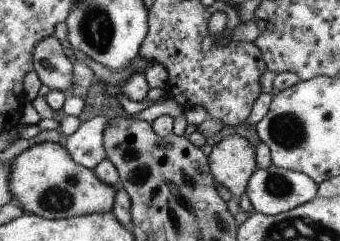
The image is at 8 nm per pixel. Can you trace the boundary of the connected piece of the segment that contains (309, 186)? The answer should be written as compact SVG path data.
M273 163L266 169L257 168L250 177L245 194L254 211L275 216L304 205L318 197L319 184L309 175L294 170L279 168Z

